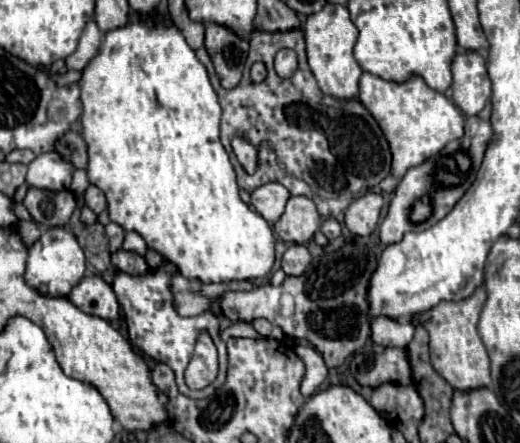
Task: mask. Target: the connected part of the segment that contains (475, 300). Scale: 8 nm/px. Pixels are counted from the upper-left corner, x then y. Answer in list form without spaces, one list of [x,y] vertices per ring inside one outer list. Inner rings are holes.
[[[478,287],[462,301],[440,301],[436,307],[416,313],[414,323],[422,325],[430,335],[430,359],[438,375],[442,375],[454,389],[476,389],[490,385],[490,359],[478,335],[478,317],[486,301],[486,291]]]

